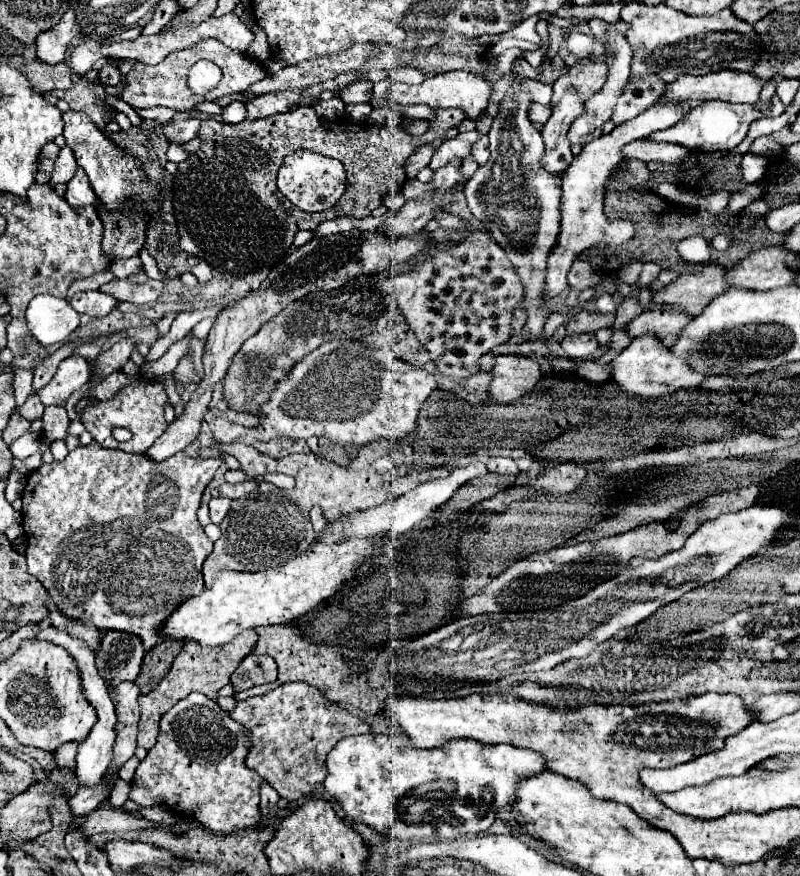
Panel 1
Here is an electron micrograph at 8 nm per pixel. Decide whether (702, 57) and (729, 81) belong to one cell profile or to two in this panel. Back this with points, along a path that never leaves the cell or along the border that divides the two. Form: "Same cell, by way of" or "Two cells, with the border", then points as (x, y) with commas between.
Two cells, with the border (666, 83), (674, 82), (674, 79), (685, 74), (705, 75), (709, 72), (720, 72), (721, 70), (750, 71)

